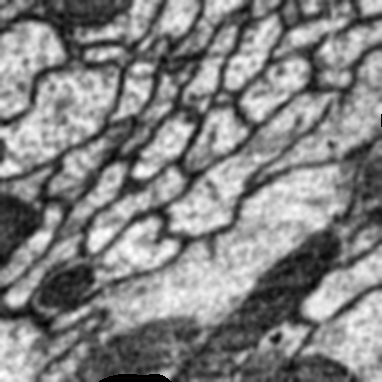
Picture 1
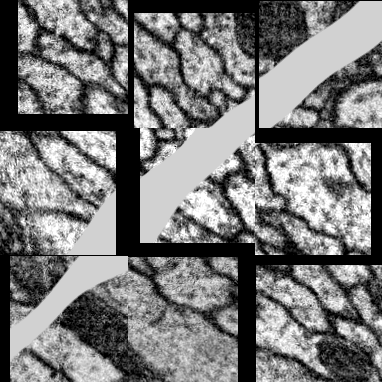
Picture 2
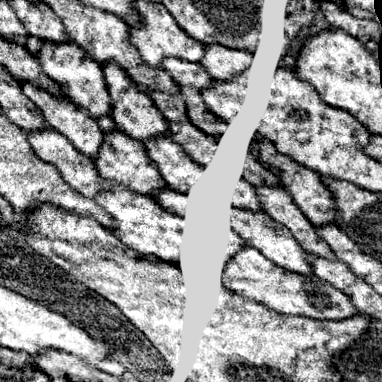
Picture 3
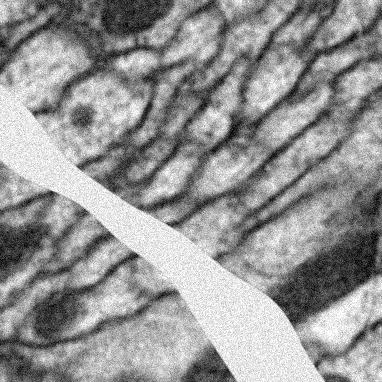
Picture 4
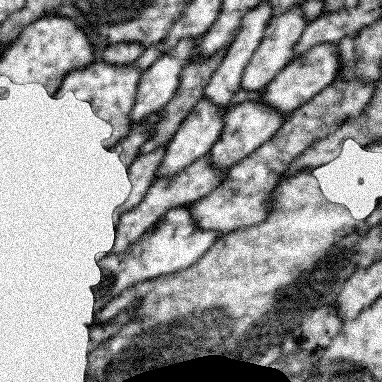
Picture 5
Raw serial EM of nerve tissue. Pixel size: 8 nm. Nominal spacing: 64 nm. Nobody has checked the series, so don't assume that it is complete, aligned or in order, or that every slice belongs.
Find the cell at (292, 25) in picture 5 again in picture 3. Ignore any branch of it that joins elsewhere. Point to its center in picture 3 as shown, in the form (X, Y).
(80, 79)

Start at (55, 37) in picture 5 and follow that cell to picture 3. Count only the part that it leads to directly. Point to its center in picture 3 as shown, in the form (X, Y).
(347, 76)

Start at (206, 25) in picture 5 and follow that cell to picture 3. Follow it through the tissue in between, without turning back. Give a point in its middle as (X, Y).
(159, 36)

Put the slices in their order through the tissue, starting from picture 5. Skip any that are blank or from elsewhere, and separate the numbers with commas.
5, 1, 2, 4, 3

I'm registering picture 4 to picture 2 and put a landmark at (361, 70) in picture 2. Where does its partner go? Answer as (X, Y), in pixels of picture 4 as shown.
(76, 11)

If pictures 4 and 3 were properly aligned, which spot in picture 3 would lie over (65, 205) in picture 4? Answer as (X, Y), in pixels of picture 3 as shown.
(293, 180)

